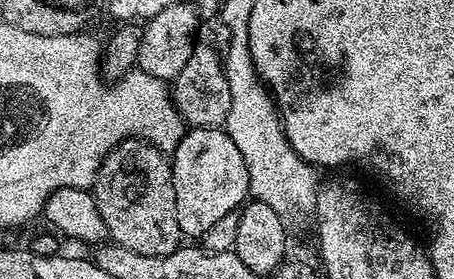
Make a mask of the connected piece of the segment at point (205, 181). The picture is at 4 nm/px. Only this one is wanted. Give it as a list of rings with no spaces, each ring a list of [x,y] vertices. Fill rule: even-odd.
[[[215,127],[186,129],[179,144],[171,151],[171,165],[175,188],[175,216],[186,239],[200,240],[207,232],[207,228],[212,228],[220,218],[227,216],[227,212],[237,210],[249,198],[247,164],[243,164],[243,156],[239,148],[235,148],[235,140],[231,140],[231,136],[226,134],[224,129]]]

